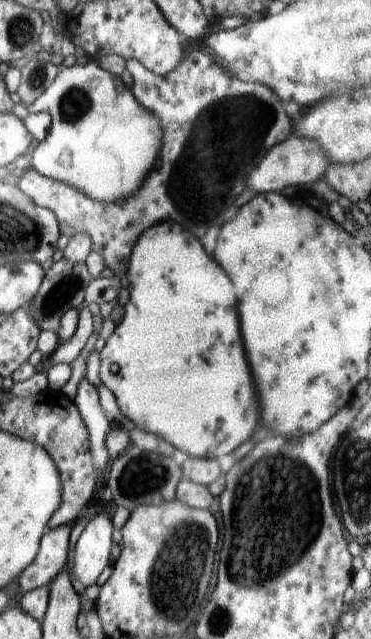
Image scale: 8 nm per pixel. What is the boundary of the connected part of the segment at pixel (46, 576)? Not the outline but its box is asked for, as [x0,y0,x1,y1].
[19,525,71,592]

